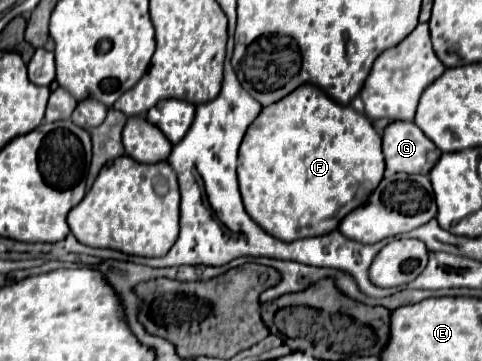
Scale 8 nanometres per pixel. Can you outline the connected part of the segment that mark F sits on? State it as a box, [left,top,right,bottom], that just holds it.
[237,84,385,242]

